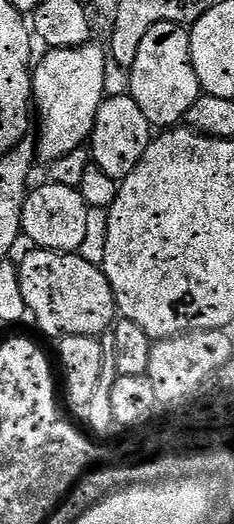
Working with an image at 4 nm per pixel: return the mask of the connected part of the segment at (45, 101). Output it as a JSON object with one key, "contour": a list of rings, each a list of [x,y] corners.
{"contour":[[[97,42],[79,48],[51,48],[32,68],[32,104],[36,109],[36,152],[43,161],[58,160],[79,151],[89,141],[98,107],[107,99],[106,66],[108,52]]]}

